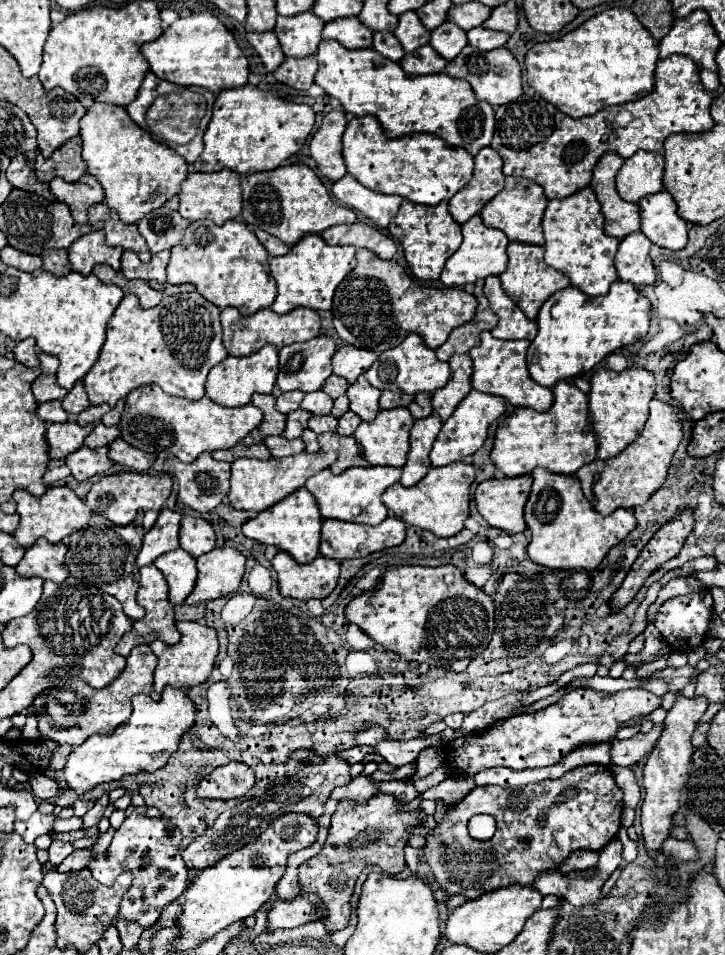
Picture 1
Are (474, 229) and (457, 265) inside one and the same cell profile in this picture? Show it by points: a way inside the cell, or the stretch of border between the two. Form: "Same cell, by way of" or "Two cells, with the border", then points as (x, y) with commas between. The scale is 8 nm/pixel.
Same cell, by way of (466, 245)

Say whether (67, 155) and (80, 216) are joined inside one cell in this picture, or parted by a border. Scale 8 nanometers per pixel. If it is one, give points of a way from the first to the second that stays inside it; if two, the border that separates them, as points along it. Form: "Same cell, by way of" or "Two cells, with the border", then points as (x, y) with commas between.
Two cells, with the border (49, 183), (56, 178), (62, 178), (62, 180), (71, 183), (79, 182), (79, 179), (81, 177), (84, 177), (85, 173), (87, 173)

